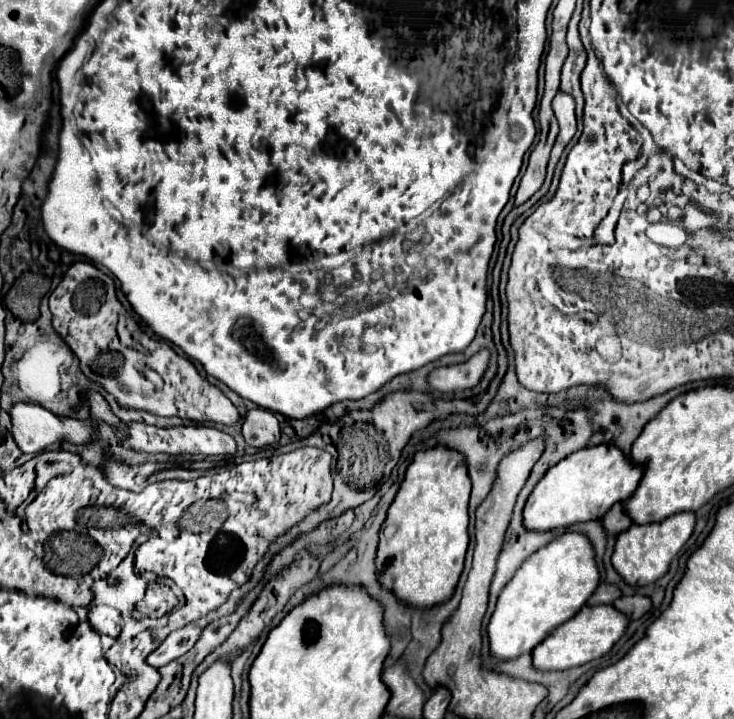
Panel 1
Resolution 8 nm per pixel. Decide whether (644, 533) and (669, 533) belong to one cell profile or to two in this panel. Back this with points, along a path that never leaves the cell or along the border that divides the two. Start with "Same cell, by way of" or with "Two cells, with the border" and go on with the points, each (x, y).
Same cell, by way of (657, 541)

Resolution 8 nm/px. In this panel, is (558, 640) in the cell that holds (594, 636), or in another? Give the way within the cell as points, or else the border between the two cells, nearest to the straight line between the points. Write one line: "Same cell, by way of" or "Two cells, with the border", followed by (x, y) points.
Same cell, by way of (575, 638)

